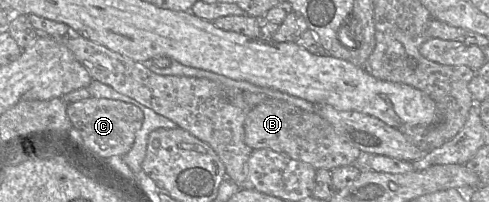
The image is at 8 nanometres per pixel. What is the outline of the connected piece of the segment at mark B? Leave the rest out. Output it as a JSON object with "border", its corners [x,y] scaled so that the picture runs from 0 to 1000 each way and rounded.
{"border":[[[560,490],[528,515],[507,554],[501,589],[499,698],[515,743],[554,738],[630,807],[646,842],[679,842],[724,812],[738,757],[732,733],[695,678],[679,619],[652,564]]]}

